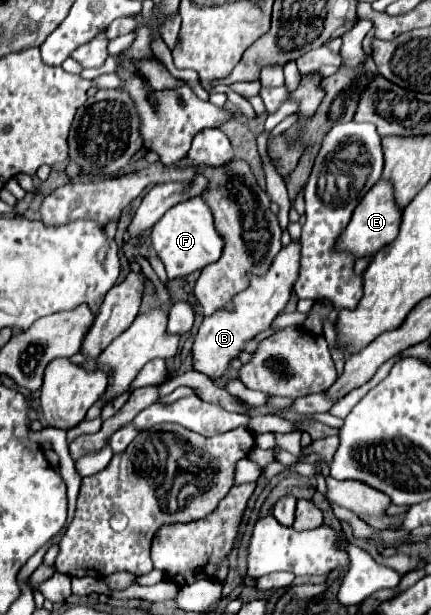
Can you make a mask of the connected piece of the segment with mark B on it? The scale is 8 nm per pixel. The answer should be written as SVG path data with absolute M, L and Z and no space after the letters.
M299 242L285 246L281 254L277 254L273 266L269 268L269 274L251 278L251 286L233 300L235 302L233 312L219 310L217 314L207 316L191 348L193 370L209 376L211 380L225 378L231 360L239 358L239 354L245 350L245 342L253 340L259 332L267 330L273 318L285 308L293 290L293 282L297 278L297 266L299 266Z

